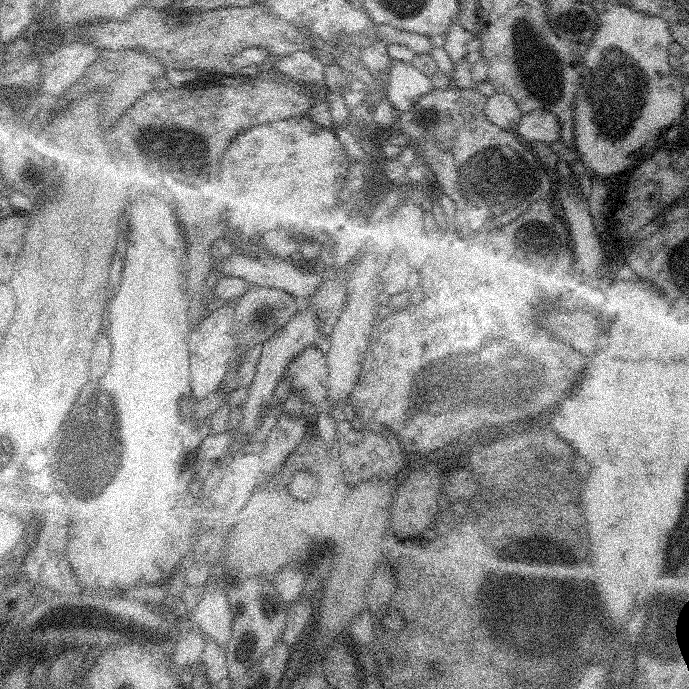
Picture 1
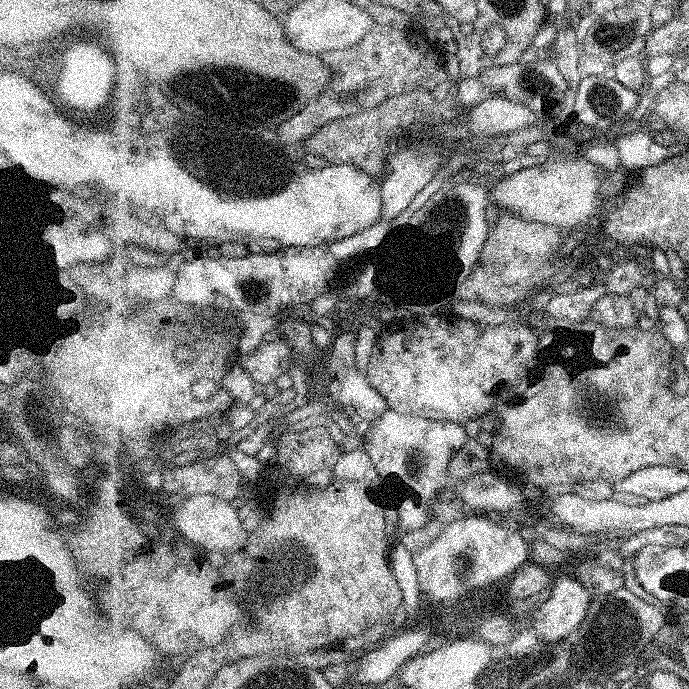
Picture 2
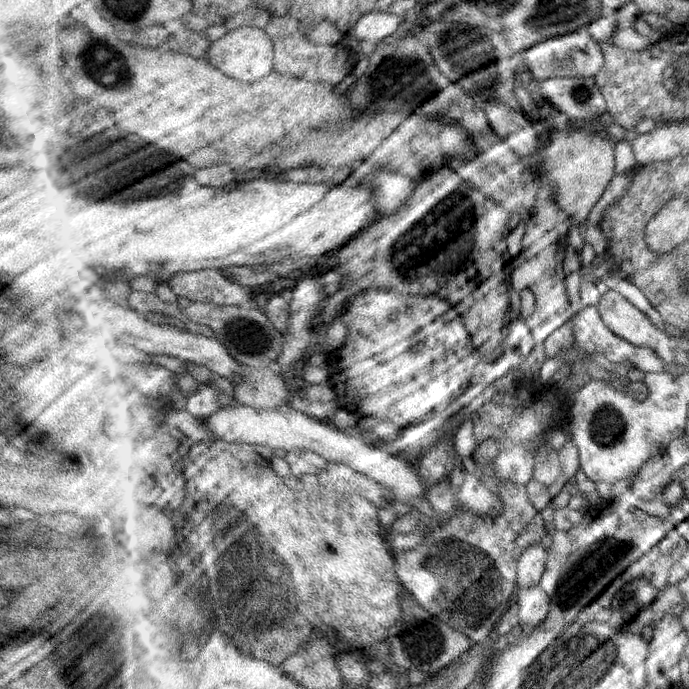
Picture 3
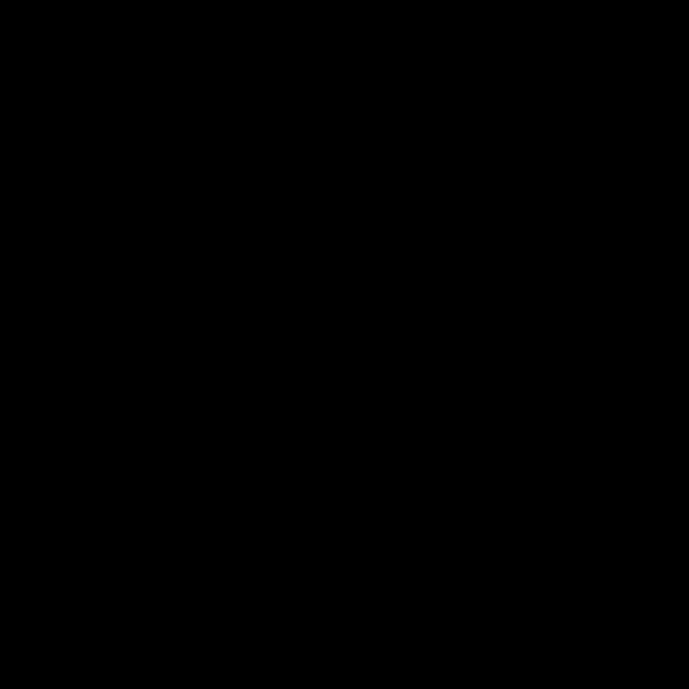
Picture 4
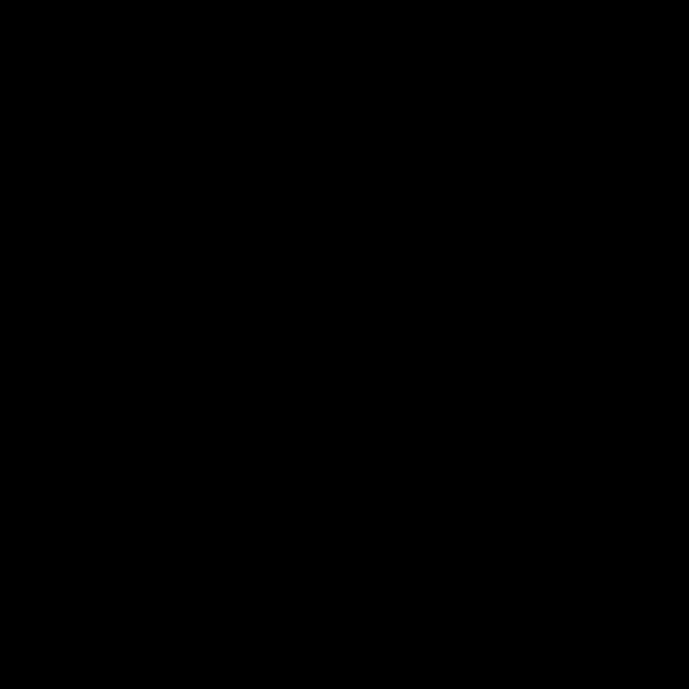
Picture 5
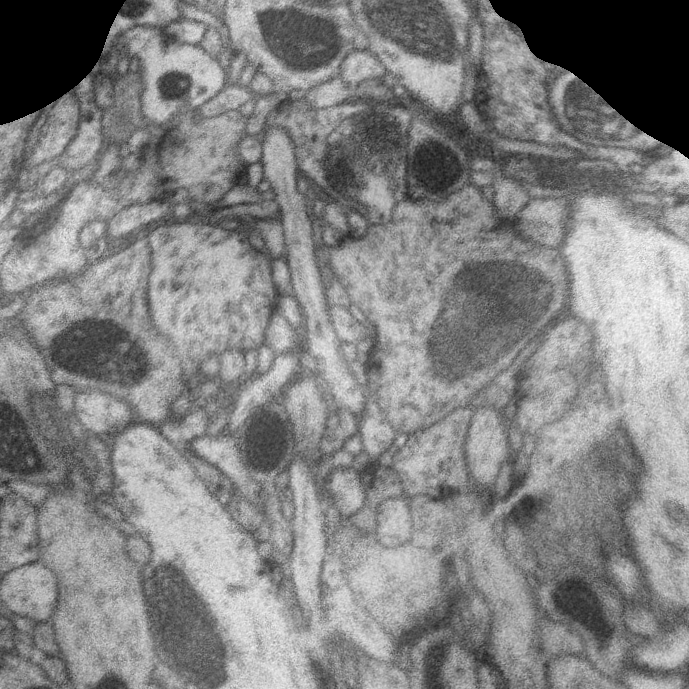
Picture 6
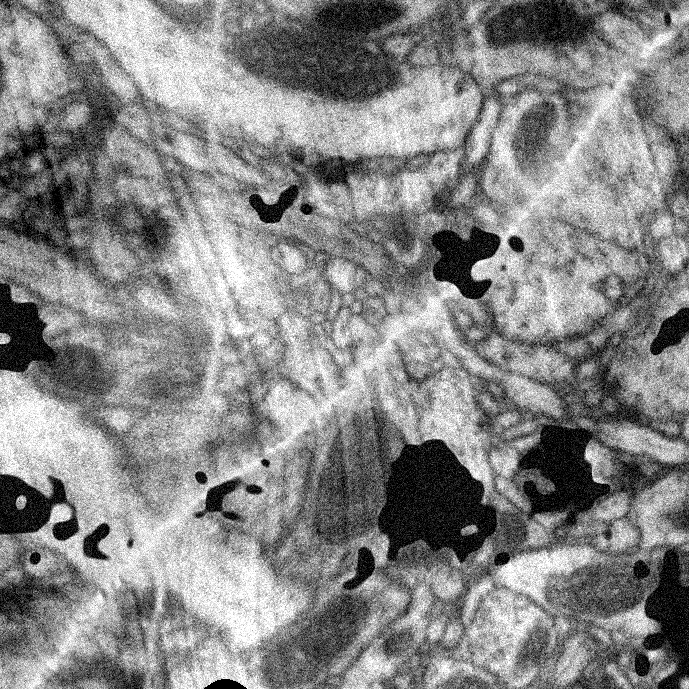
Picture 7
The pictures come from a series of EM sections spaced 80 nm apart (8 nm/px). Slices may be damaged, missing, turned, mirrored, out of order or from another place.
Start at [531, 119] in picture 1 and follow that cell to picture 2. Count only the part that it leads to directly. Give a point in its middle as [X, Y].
[561, 617]

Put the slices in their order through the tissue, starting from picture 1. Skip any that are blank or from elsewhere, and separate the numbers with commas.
1, 3, 6, 7, 2

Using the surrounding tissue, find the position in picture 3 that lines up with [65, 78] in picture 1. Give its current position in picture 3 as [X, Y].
[512, 141]

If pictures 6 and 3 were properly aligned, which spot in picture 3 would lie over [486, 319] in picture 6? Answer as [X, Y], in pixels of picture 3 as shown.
[249, 584]

